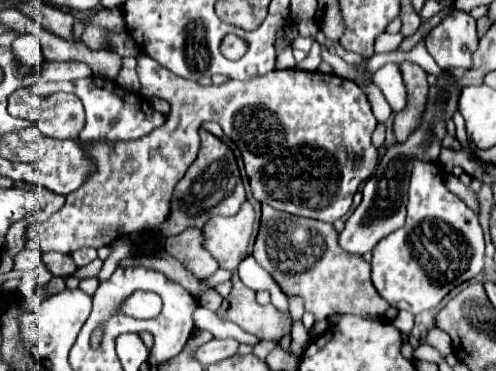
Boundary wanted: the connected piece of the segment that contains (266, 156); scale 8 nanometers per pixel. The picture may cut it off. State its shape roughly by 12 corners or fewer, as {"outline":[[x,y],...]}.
{"outline":[[138,56],[172,106],[38,226],[44,252],[158,228],[222,124],[254,198],[332,224],[378,164],[354,82],[272,70],[200,86]]}

